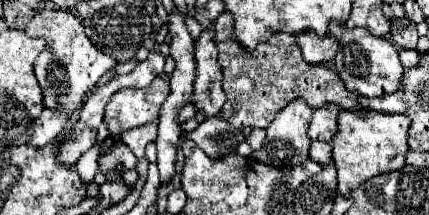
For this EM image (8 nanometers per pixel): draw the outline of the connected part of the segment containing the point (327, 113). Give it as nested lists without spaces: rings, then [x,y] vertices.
[[[325,105],[323,109],[315,109],[313,121],[309,127],[309,137],[315,141],[331,141],[337,131],[337,115],[341,107],[339,105]]]

